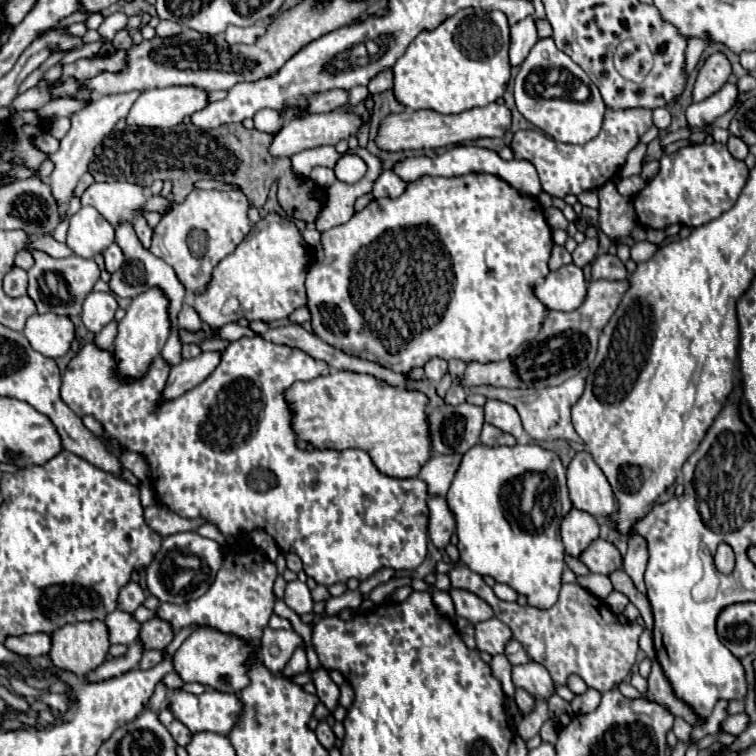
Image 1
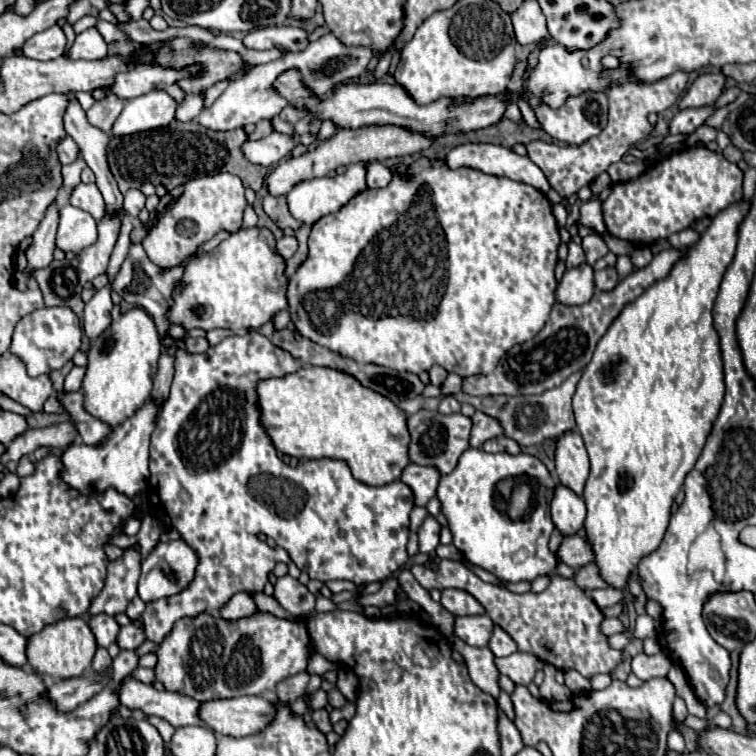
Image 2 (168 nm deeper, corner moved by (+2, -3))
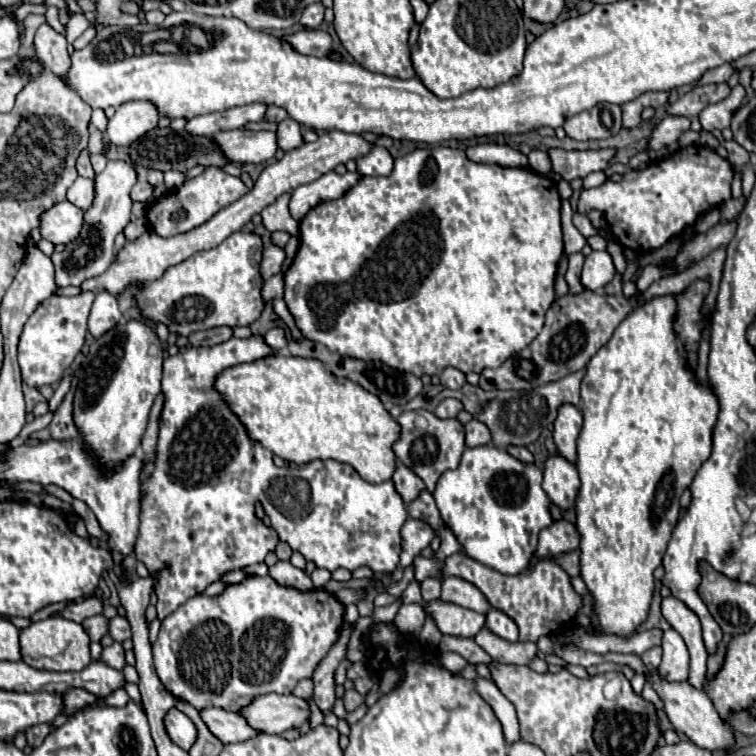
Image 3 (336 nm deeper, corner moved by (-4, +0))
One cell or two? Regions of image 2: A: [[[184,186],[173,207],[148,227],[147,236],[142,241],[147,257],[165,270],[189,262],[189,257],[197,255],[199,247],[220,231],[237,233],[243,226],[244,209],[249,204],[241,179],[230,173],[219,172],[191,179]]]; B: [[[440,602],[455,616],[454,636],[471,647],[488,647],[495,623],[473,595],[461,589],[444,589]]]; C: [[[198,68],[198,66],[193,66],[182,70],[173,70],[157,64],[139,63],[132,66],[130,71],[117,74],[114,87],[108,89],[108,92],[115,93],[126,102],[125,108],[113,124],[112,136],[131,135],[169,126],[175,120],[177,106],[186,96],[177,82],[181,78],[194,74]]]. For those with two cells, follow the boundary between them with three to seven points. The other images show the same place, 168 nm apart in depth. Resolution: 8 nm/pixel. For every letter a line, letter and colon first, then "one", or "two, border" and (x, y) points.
A: one
B: two, border (485, 614), (470, 615), (455, 616)
C: two, border (126, 100), (153, 88), (161, 88), (179, 102)

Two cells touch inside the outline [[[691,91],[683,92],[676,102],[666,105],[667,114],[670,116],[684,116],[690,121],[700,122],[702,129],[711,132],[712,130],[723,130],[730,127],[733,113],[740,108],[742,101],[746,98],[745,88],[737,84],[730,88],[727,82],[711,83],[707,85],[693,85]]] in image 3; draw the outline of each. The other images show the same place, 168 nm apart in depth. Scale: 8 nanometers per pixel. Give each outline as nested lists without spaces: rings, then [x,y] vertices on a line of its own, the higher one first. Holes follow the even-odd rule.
[[[727,82],[711,83],[707,85],[693,85],[691,91],[683,92],[676,102],[666,105],[667,114],[670,116],[684,116],[690,121],[697,120],[699,114],[709,104],[716,104],[727,98],[732,88]]]
[[[737,84],[727,98],[706,106],[697,119],[702,129],[711,132],[730,127],[733,113],[740,108],[742,101],[746,98],[745,93],[745,88]]]

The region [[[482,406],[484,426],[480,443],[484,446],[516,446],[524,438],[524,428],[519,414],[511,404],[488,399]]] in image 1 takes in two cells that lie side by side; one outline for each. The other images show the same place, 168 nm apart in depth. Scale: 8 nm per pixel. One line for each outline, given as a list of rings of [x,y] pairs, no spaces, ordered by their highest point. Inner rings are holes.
[[[488,399],[486,402],[482,406],[484,423],[491,424],[491,426],[511,434],[516,440],[523,440],[521,436],[524,438],[525,433],[517,410],[511,404],[500,402],[500,400]]]
[[[484,423],[481,435],[480,443],[484,446],[496,447],[496,446],[516,446],[519,440],[516,440],[514,436],[491,426],[491,424]]]

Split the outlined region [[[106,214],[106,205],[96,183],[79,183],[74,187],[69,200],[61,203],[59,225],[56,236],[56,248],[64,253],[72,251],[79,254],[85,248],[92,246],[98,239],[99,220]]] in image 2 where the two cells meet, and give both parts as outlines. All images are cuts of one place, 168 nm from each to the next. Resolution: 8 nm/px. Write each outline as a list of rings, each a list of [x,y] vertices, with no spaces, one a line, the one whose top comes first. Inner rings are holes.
[[[79,183],[66,203],[87,211],[97,220],[107,216],[106,205],[96,183]]]
[[[61,203],[56,248],[79,254],[98,239],[99,220],[79,207]]]

